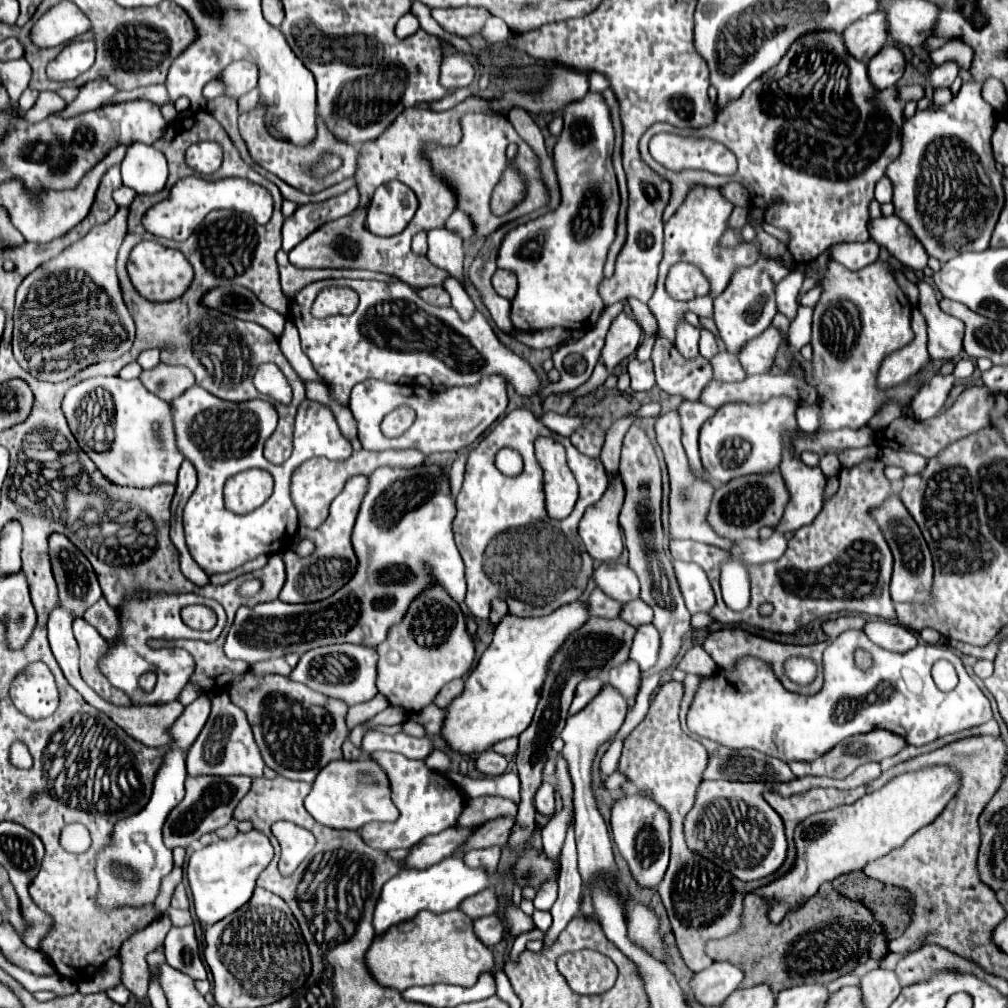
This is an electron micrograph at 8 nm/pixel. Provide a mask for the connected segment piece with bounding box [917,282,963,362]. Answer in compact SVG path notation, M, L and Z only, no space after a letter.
M927 282L919 284L919 304L917 308L923 312L927 320L929 332L929 356L935 362L955 360L963 352L963 322L945 314L935 296L935 288Z

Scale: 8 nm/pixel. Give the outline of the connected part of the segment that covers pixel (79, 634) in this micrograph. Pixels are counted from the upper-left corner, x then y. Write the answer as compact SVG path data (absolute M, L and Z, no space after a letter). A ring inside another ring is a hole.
M83 618L74 620L73 633L79 646L79 667L83 680L107 702L113 702L113 704L131 704L127 694L123 694L117 688L113 688L109 684L109 680L105 680L105 676L101 676L101 672L97 668L99 654L109 646L107 640L103 640L99 636L99 632L93 630Z

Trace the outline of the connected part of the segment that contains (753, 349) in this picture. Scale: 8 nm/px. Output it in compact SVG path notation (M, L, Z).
M767 328L761 336L747 342L745 348L739 352L743 370L747 374L767 374L773 368L775 356L783 342L785 338L777 328Z

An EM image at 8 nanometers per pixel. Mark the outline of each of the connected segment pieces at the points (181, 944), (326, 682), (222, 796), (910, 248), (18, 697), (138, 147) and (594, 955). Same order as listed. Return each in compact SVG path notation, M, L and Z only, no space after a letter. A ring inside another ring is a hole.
M193 926L171 928L163 944L167 964L179 972L185 972L193 980L205 980L207 972L199 958L199 946Z
M333 644L333 646L319 646L305 652L289 678L307 684L315 692L321 692L329 698L343 700L347 706L355 706L367 702L377 694L375 666L377 666L377 652L373 648L355 646L355 644Z
M195 776L185 780L185 798L171 810L163 826L163 840L167 848L183 846L187 848L193 840L199 840L201 834L213 832L225 826L233 818L233 810L239 800L249 792L251 778L247 776Z
M883 216L879 220L869 220L869 234L871 238L885 246L901 264L923 270L927 266L927 252L923 244L913 236L911 228L897 216Z
M31 664L11 684L13 704L29 718L47 718L57 710L59 696L51 670L45 664Z
M135 142L127 148L125 160L121 162L121 176L123 176L123 184L133 188L137 194L155 194L155 192L163 190L163 186L167 182L167 160L151 144Z
M593 950L563 954L557 960L557 968L577 994L605 992L613 988L617 978L617 966L607 956Z

